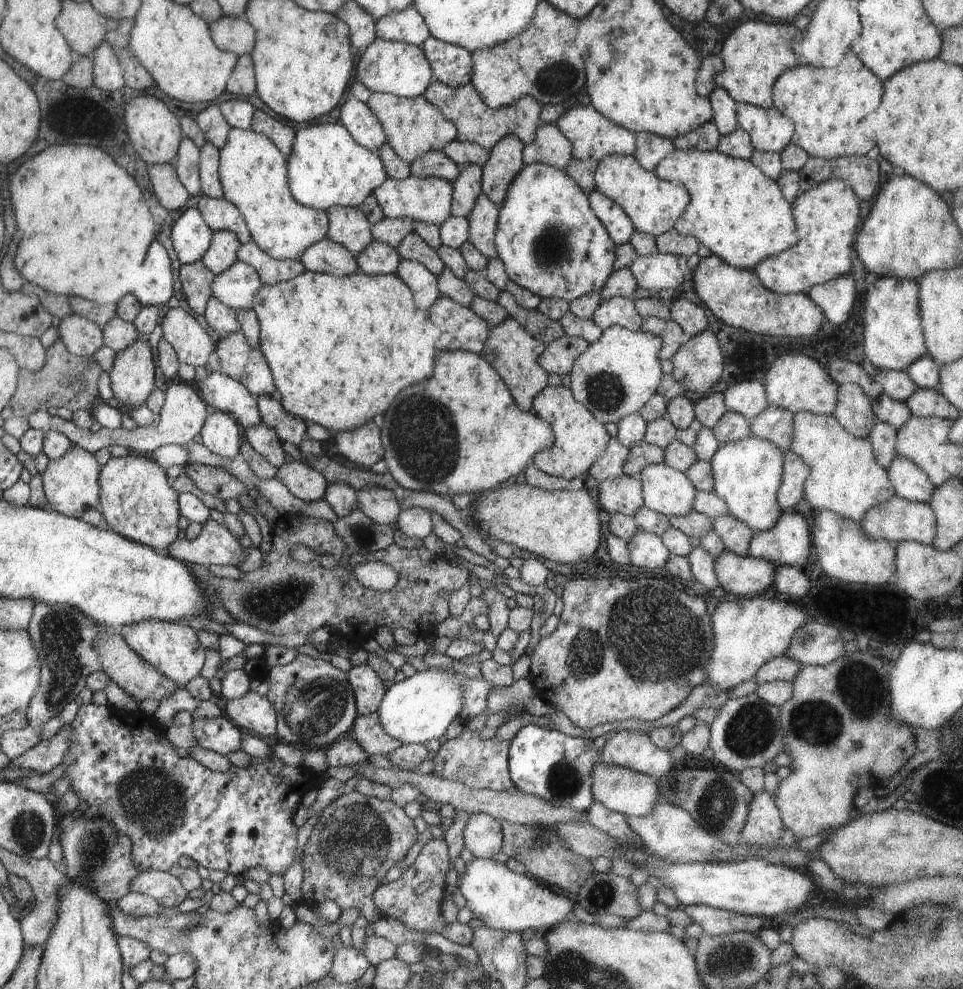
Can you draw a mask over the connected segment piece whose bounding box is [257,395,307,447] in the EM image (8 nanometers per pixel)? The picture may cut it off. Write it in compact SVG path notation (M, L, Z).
M274 396L257 397L257 407L260 411L261 422L272 427L282 443L289 442L298 447L300 442L306 440L306 422L296 416L290 416L283 404L274 400Z

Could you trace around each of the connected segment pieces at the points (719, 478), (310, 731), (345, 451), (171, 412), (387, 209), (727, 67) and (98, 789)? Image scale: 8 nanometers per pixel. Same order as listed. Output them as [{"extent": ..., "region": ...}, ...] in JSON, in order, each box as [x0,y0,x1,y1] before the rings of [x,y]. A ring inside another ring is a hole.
[{"extent":[711,435,785,531],"region":[[[750,435],[742,441],[721,445],[711,458],[713,491],[727,504],[729,513],[745,522],[753,531],[776,526],[782,508],[778,506],[779,486],[784,474],[785,450],[775,443]]]},{"extent":[260,650,355,749],"region":[[[301,650],[292,662],[278,667],[260,666],[270,682],[267,698],[278,712],[278,736],[302,749],[326,749],[355,724],[354,695],[347,672],[330,660]]]},{"extent":[333,420,384,468],"region":[[[377,420],[367,422],[358,429],[338,431],[333,438],[338,452],[362,468],[371,468],[384,458],[383,435]]]},{"extent":[29,380,211,453],"region":[[[174,380],[165,392],[165,401],[159,412],[159,421],[149,424],[147,427],[137,426],[131,430],[125,427],[109,429],[100,427],[98,429],[81,429],[77,427],[72,420],[67,421],[51,415],[48,411],[39,410],[29,414],[29,428],[41,431],[58,431],[65,434],[74,445],[84,447],[86,450],[95,453],[105,446],[120,445],[130,450],[138,450],[138,452],[154,452],[157,448],[164,445],[186,445],[193,440],[203,427],[206,419],[209,417],[211,409],[209,404],[201,397],[199,390],[194,386],[193,382],[185,382],[183,380]]]},{"extent":[373,174,454,226],"region":[[[411,174],[402,180],[388,177],[378,189],[374,190],[373,195],[386,217],[411,218],[413,221],[424,221],[439,226],[452,214],[453,194],[454,188],[447,179],[418,178]]]},{"extent":[715,18,802,109],"region":[[[746,18],[727,32],[722,42],[720,57],[724,68],[715,74],[716,87],[722,87],[736,102],[748,103],[765,109],[774,106],[773,86],[786,70],[798,66],[798,56],[792,50],[792,42],[800,40],[802,31],[794,23],[770,24]]]},{"extent":[62,704,321,876],"region":[[[110,704],[80,705],[71,725],[71,744],[63,758],[66,773],[62,778],[70,778],[70,790],[79,796],[80,806],[90,805],[84,815],[102,817],[131,838],[131,854],[140,870],[169,871],[174,864],[179,864],[181,856],[192,858],[208,870],[224,870],[235,875],[262,866],[271,875],[283,876],[294,864],[298,830],[294,826],[294,812],[304,793],[321,787],[319,773],[304,765],[290,766],[273,753],[265,758],[252,757],[246,768],[232,765],[224,772],[212,771],[190,756],[178,756],[174,744],[165,736],[158,740],[160,730],[164,728],[154,715],[143,711],[136,714],[119,712]]]}]

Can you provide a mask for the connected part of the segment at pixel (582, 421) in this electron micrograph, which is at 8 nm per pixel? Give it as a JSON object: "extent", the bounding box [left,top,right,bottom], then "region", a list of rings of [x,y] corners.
{"extent":[532,385,611,479],"region":[[[548,385],[536,396],[533,406],[534,413],[550,423],[556,436],[552,448],[535,454],[532,461],[538,470],[555,477],[573,479],[579,474],[586,474],[596,460],[606,453],[608,442],[611,440],[604,428],[605,424],[600,424],[588,407],[575,398],[571,387]]]}

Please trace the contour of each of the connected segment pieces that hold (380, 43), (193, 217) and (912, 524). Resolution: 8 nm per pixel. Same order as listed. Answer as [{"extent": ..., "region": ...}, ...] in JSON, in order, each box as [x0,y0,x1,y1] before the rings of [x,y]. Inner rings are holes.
[{"extent":[356,36,435,98],"region":[[[379,36],[361,52],[356,65],[356,80],[360,81],[371,93],[390,93],[404,98],[422,96],[435,80],[432,66],[421,47],[400,41],[387,41]]]},{"extent":[172,207,214,265],"region":[[[194,207],[186,209],[172,226],[172,244],[182,265],[200,261],[212,246],[213,238],[214,231]]]},{"extent":[859,495,937,545],"region":[[[894,495],[870,509],[866,517],[859,520],[864,532],[876,540],[884,539],[895,544],[902,541],[916,541],[932,545],[935,537],[937,518],[932,507],[925,502],[911,501]]]}]

